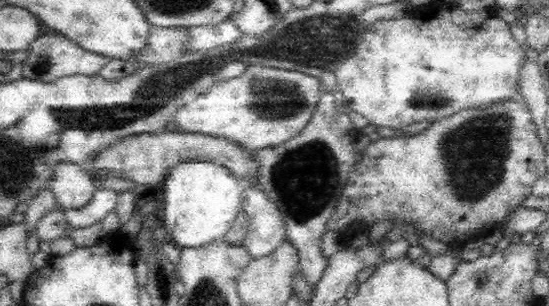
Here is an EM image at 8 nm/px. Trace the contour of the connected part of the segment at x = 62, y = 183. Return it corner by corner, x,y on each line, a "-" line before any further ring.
59,165
53,174
53,188
57,191
62,209
82,211
89,208
98,187
79,165

